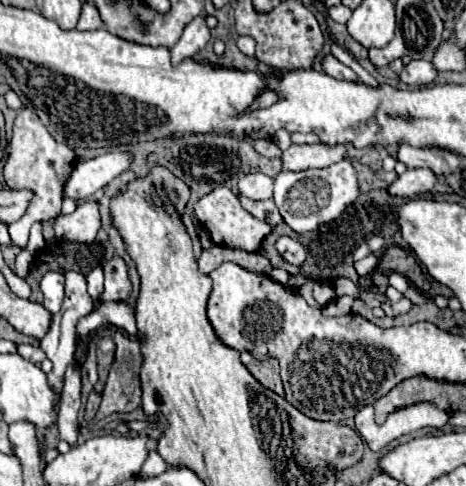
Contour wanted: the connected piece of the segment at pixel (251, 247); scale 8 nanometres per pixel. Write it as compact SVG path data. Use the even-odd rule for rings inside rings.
M217 187L211 193L207 193L205 197L201 197L195 203L195 217L199 219L201 227L209 233L211 241L215 245L221 247L229 247L229 249L239 249L239 251L247 251L247 253L257 253L263 239L273 231L273 225L255 219L253 215L249 215L249 211L245 211L239 203L239 199L235 197L235 193L227 187Z

